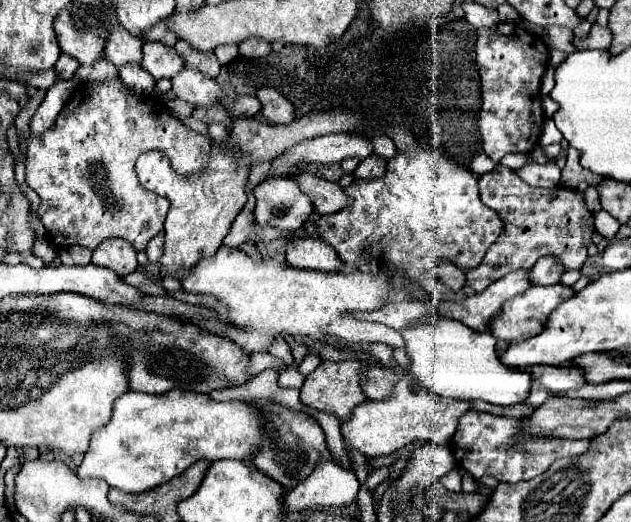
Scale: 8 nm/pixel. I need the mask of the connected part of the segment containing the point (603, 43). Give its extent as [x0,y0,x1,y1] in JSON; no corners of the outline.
[573,24,613,50]

